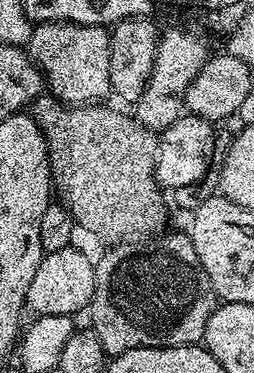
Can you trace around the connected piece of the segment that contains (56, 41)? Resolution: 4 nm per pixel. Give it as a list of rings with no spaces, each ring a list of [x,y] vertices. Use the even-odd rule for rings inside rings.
[[[64,20],[36,24],[26,45],[28,56],[44,74],[46,88],[69,106],[104,102],[112,96],[109,29],[98,24],[67,24]]]

